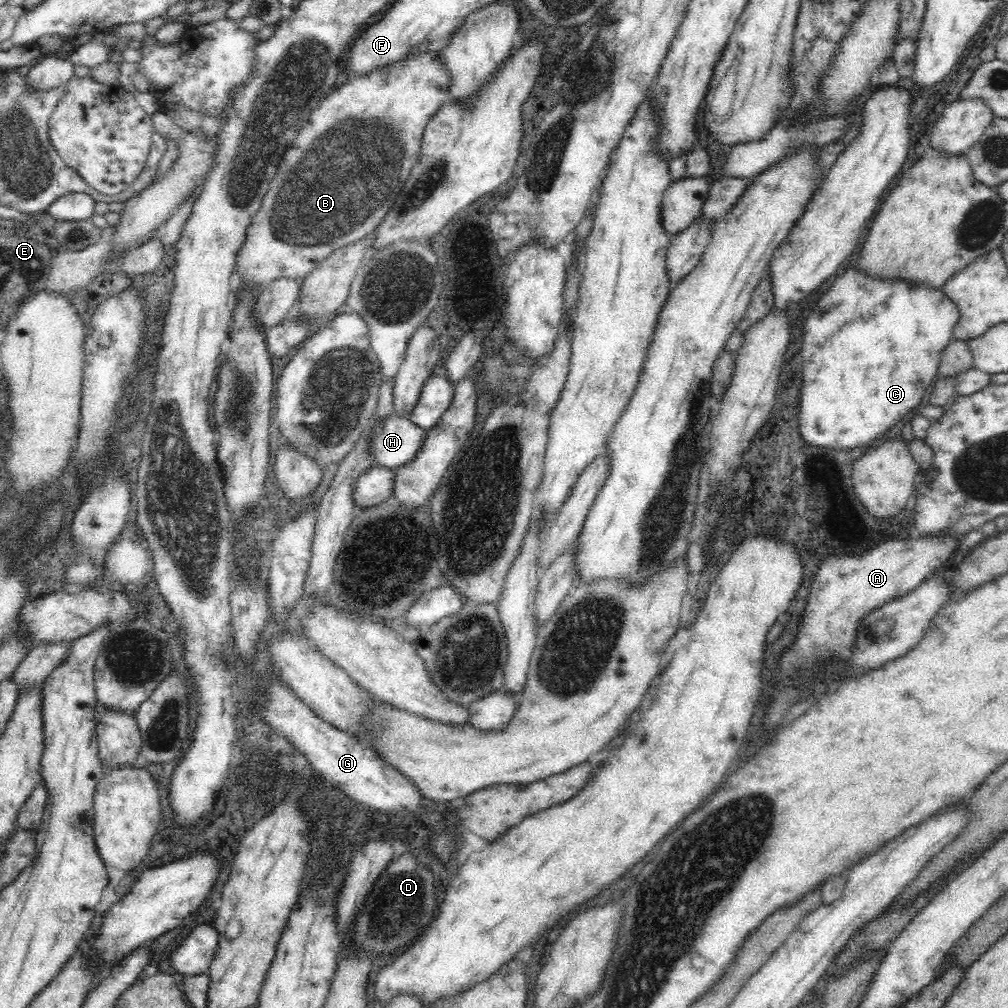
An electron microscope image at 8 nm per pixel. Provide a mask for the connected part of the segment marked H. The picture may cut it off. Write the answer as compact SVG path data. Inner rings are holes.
M394 410L386 418L370 418L362 434L366 435L370 459L374 459L374 463L379 466L392 469L414 458L426 429Z

